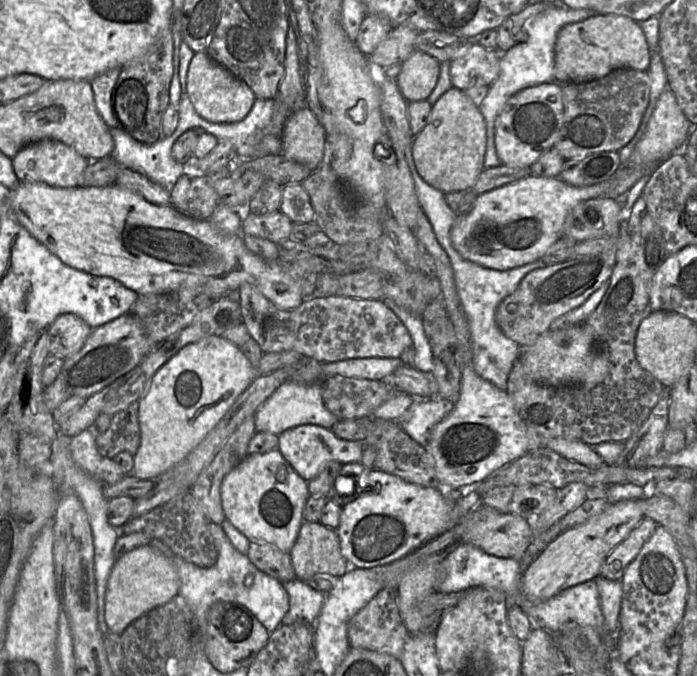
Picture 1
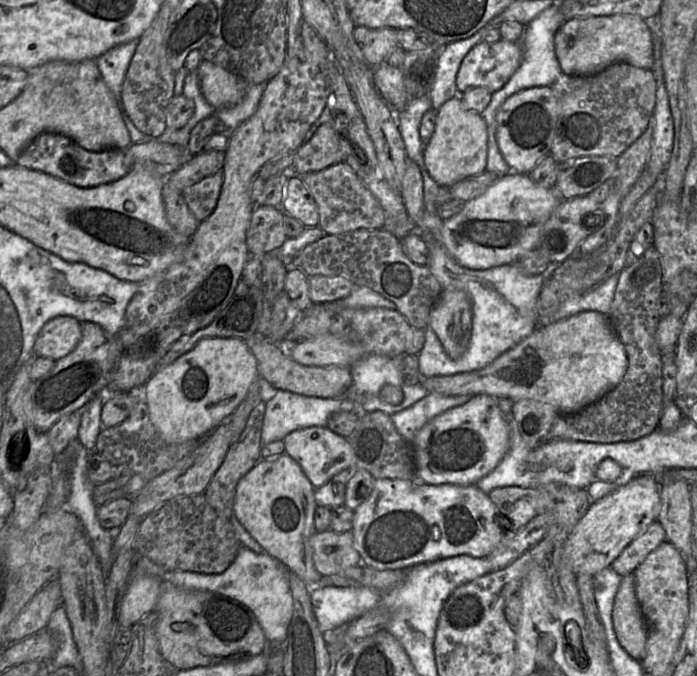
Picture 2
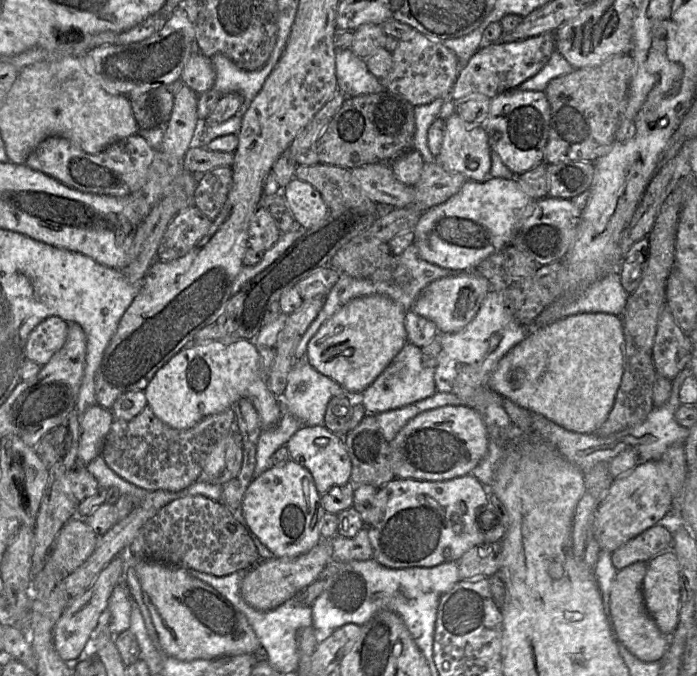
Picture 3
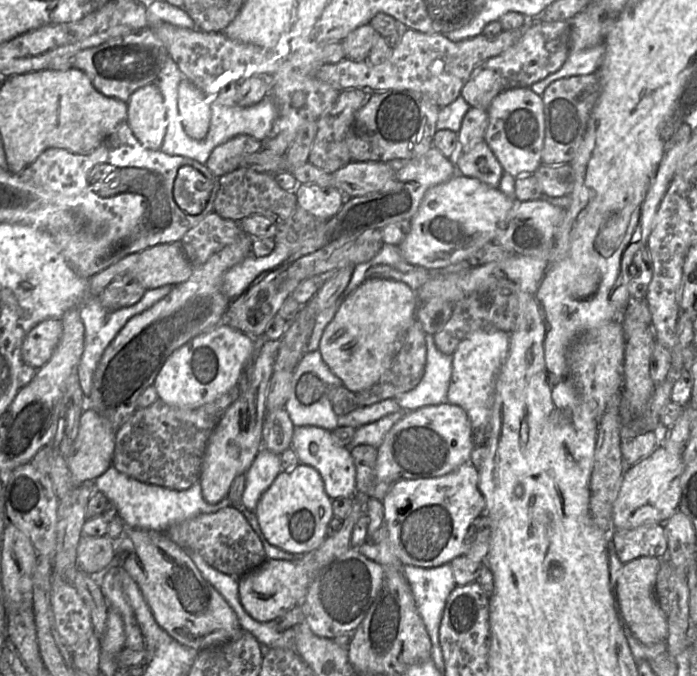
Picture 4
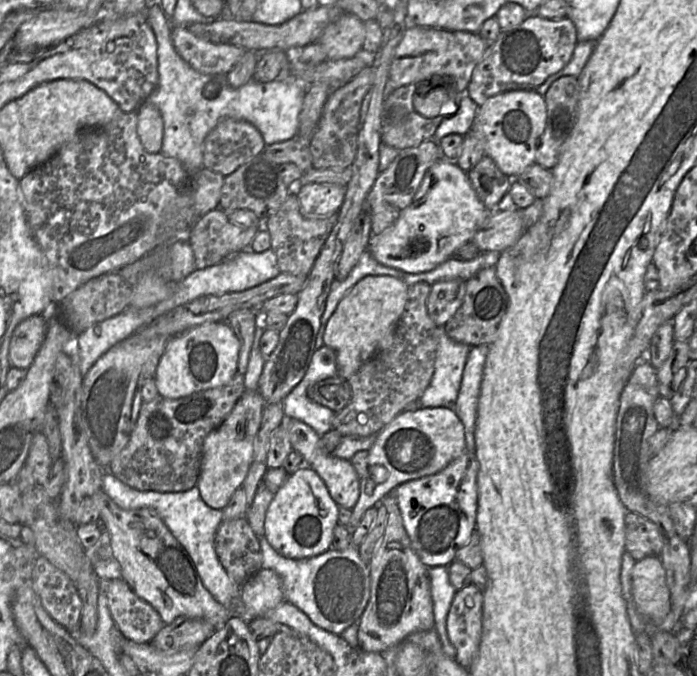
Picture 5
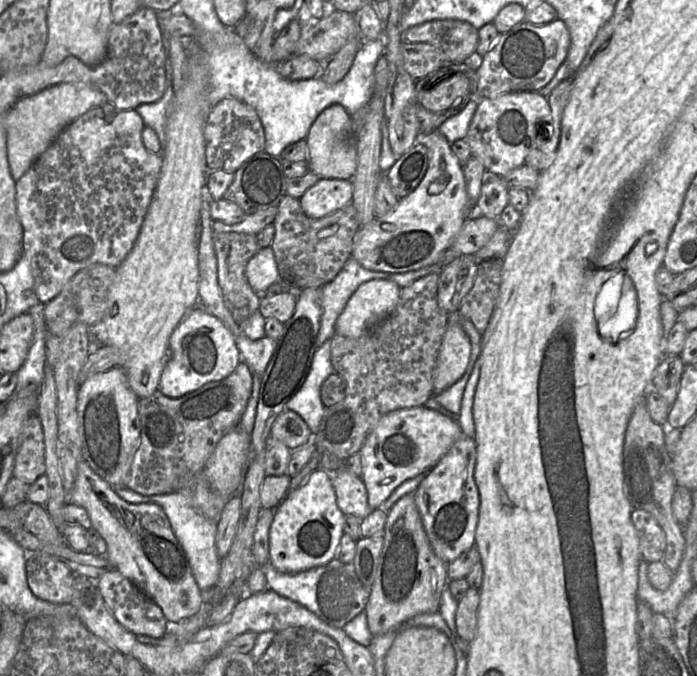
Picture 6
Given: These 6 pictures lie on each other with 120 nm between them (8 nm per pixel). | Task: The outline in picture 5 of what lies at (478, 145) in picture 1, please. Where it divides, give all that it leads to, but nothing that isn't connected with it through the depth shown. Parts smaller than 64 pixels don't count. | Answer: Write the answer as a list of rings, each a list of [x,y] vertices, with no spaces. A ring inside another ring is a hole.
[[[487,155],[467,175],[484,206],[489,212],[496,211],[499,201],[510,190],[512,178],[505,175]]]

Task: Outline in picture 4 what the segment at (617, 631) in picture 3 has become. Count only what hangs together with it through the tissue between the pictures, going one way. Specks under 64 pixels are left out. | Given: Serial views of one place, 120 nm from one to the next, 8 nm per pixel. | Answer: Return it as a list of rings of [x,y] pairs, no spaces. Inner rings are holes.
[[[640,557],[622,568],[617,581],[617,596],[620,614],[632,633],[641,644],[652,646],[665,642],[668,634],[667,615],[660,608],[655,596],[655,582],[661,559]]]

